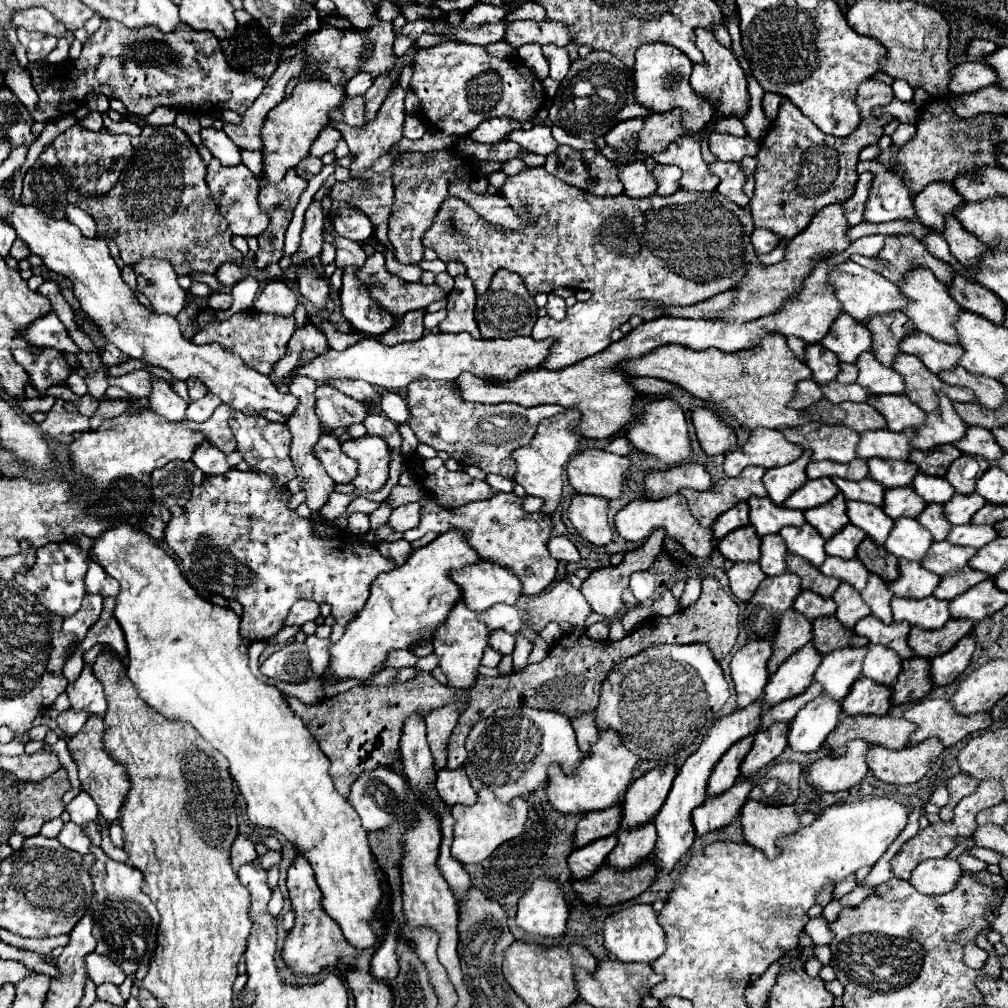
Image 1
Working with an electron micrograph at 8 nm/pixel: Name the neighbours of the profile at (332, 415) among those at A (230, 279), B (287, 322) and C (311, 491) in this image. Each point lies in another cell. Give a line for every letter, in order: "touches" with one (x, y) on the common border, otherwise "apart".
A: apart
B: apart
C: touches (313, 407)

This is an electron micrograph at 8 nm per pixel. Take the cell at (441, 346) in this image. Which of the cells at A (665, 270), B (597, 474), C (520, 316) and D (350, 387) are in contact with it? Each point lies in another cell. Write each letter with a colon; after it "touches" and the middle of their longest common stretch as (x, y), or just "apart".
A: touches (550, 347)
B: apart
C: touches (503, 337)
D: touches (350, 378)

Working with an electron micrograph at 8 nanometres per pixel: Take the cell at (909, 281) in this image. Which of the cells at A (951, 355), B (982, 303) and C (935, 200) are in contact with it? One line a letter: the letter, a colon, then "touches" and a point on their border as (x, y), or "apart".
A: touches (934, 337)
B: touches (952, 297)
C: apart

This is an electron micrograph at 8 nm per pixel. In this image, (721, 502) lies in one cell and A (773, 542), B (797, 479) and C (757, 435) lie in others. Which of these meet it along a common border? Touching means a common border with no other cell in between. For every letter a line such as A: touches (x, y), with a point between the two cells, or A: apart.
A: apart
B: touches (763, 482)
C: touches (744, 469)

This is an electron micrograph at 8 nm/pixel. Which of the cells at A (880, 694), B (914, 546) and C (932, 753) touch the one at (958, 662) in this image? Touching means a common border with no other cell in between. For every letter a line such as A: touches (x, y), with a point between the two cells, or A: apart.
A: apart
B: apart
C: apart

